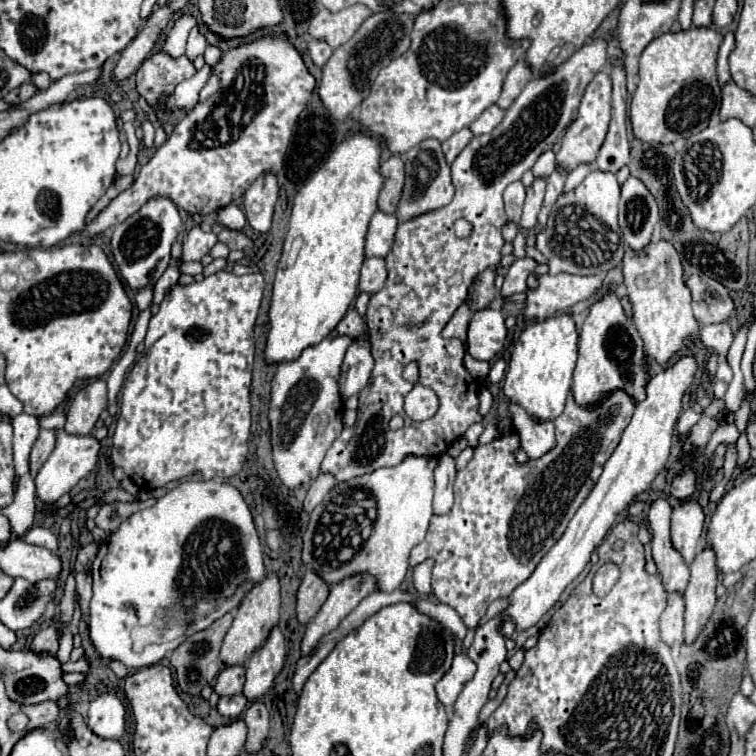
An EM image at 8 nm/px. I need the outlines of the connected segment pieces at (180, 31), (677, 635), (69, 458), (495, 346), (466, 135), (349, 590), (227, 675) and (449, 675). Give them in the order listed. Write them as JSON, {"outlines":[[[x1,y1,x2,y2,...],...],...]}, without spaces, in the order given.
{"outlines":[[[183,15,181,19,177,19,175,25,173,25,173,29,169,30,163,50,173,58,181,57,185,53,187,35,189,35,189,31,195,25,197,23,195,23,195,17,193,15]],[[671,593,665,611,659,619,659,631,663,643,673,647,675,643,683,643,683,611,685,603,679,593]],[[49,413,49,415,41,415,39,417,39,425,43,429,55,429,57,431,57,445,55,451,51,453,51,457,43,463,43,467,39,469,37,477,35,477,35,487,37,487,37,497,43,503,55,503,61,495,69,493,79,479,83,479,89,471,93,471,93,467,97,465,97,455,99,455,99,441,91,435,85,437,75,437,75,435,67,435,63,431,63,413]],[[499,309,477,311,469,323,469,353,479,361,491,361,505,345,505,315]],[[461,129,459,133,455,133,449,141,445,141,443,143,443,151,445,151,445,159,447,159,447,163,451,165,453,161,455,161,455,157,465,149,465,145,471,141,471,137,473,137,473,133,469,131,469,129]],[[355,575,345,579,343,583,333,585,329,589,329,597,323,603,321,611,305,629,301,641,301,655,309,655,309,651,317,647,321,637,337,629,339,623,359,605,359,601,373,591,377,591,377,587,375,587,375,579,369,575]],[[235,665,235,667,225,667,213,685,213,691,219,697,231,697,231,695,239,695,243,691,243,683,245,683,245,667,243,665]],[[457,653,453,659,451,669,441,677,441,681,435,685,437,689,437,697,445,707,451,707,457,699,457,695,463,691,465,683,469,679,473,679,477,665,465,655,465,653]]]}

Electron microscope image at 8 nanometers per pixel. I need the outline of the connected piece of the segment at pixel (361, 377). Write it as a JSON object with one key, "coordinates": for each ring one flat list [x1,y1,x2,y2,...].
{"coordinates":[[367,335,363,339,353,341,353,345,347,349,343,367,341,367,341,379,339,379,339,395,345,403,351,395,357,395,361,389,367,387,369,377,373,371,373,357,369,351]]}

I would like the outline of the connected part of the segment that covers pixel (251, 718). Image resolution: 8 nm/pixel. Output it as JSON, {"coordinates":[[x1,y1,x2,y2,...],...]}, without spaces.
{"coordinates":[[255,701,247,707,243,719,245,719,247,729,249,729,245,751,247,753,257,753,257,751,263,749,263,743,269,735,269,713,267,713,263,703]]}

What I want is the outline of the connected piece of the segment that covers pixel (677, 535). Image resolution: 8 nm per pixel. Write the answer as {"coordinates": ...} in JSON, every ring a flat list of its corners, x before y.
{"coordinates":[[687,499,673,509,671,515,671,543,681,553,687,565,697,555,697,543,703,531,703,509,697,501]]}

